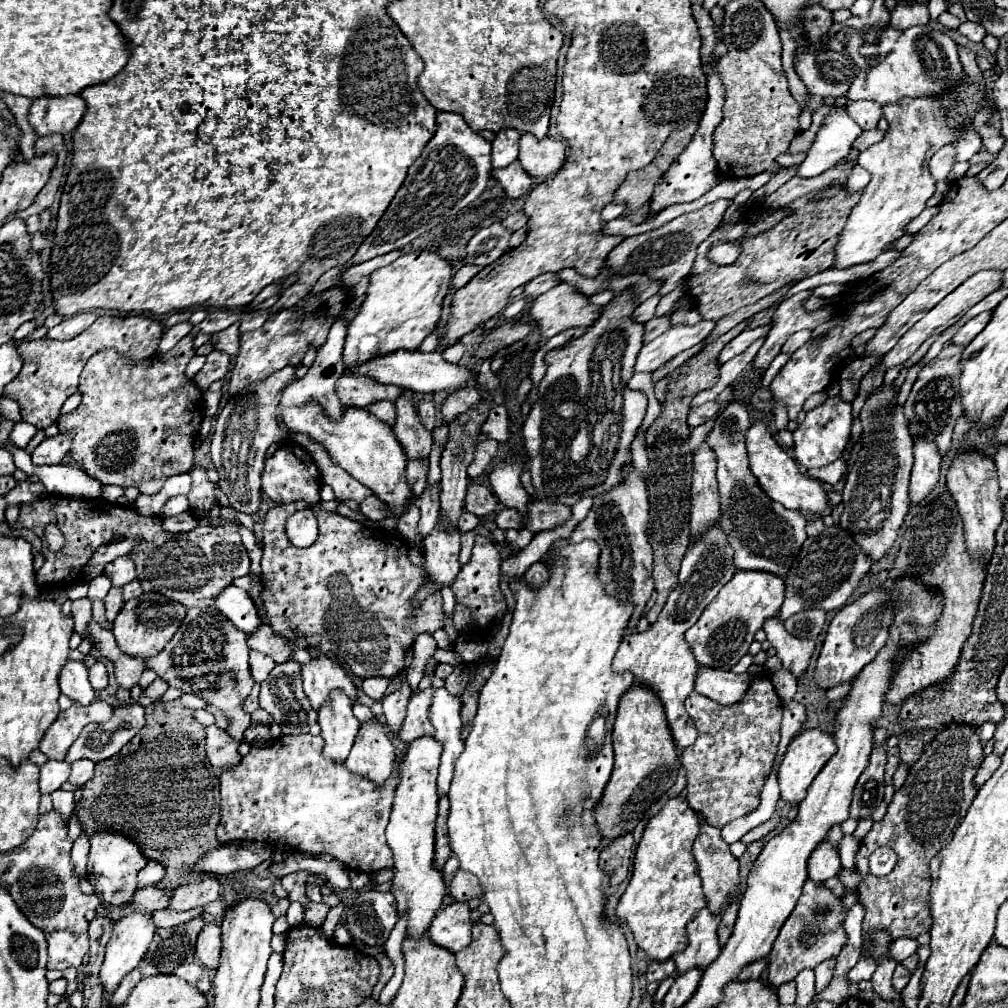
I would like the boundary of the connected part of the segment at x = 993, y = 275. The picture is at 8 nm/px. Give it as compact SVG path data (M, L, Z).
M986 269L986 271L974 273L974 277L966 279L962 285L958 285L948 297L944 297L934 309L930 309L918 323L914 323L914 325L910 327L910 331L896 343L896 347L884 355L882 365L888 369L888 367L902 365L904 361L908 361L908 359L916 353L916 349L918 349L928 337L932 337L932 335L938 333L938 329L942 329L944 325L948 325L950 321L954 321L960 313L966 313L970 307L974 307L978 301L982 301L982 299L984 299L986 295L990 295L992 291L1000 289L1000 285L1002 285L1002 273L1004 273L1004 271L998 271L998 269Z

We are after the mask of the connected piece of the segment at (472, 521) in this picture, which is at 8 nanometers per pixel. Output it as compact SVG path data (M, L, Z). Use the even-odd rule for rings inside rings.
M462 513L460 515L460 519L458 519L458 529L460 529L460 533L468 533L468 531L472 531L472 529L476 529L476 525L478 525L478 517L476 515L472 515L472 513Z

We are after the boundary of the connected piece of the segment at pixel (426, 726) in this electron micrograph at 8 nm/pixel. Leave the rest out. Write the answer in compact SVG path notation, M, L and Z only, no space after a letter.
M432 687L418 691L410 697L408 715L406 715L400 735L398 735L400 741L412 743L414 739L418 739L422 735L434 735L432 723L428 721L428 705L432 705Z

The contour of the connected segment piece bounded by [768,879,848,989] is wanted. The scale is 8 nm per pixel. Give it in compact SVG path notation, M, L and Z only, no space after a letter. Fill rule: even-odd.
M808 879L804 883L804 891L792 915L786 919L770 951L770 967L768 967L770 985L776 989L788 981L794 981L802 969L814 969L822 961L838 957L840 949L846 945L848 939L844 931L844 919L846 919L846 909L842 905L842 899L836 897L834 891L828 889L826 885L816 885L814 881Z

